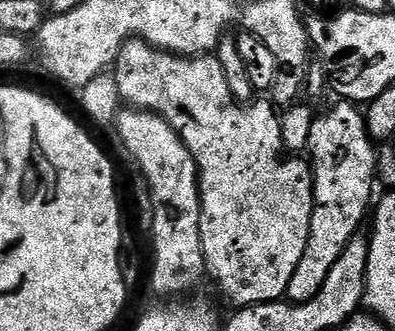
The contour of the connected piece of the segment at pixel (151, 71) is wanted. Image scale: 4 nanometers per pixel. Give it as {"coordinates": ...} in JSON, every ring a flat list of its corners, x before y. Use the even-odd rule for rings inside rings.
{"coordinates":[[131,38,130,41,123,44,117,60,114,61,112,73,123,103,135,110,149,110,150,113,158,114,163,118,178,134,188,152,194,157,195,164,198,165,198,196,202,205,200,244,204,248,207,275,211,279,214,277,219,292,231,302,231,307,234,308,259,306,265,302,285,299,288,280,292,280,292,272,296,272,296,264,300,264,300,256,304,256,304,248,308,248,308,232,314,207,314,187,311,167,305,161,302,163,298,159,301,157,287,157,282,149,282,119,277,113,274,115,275,107,269,101,266,103,255,100,246,105,238,102,232,96,232,92,228,92,228,80,224,80,224,68,218,63,217,57,172,54,169,50,160,50,157,46,149,46,143,38]]}

